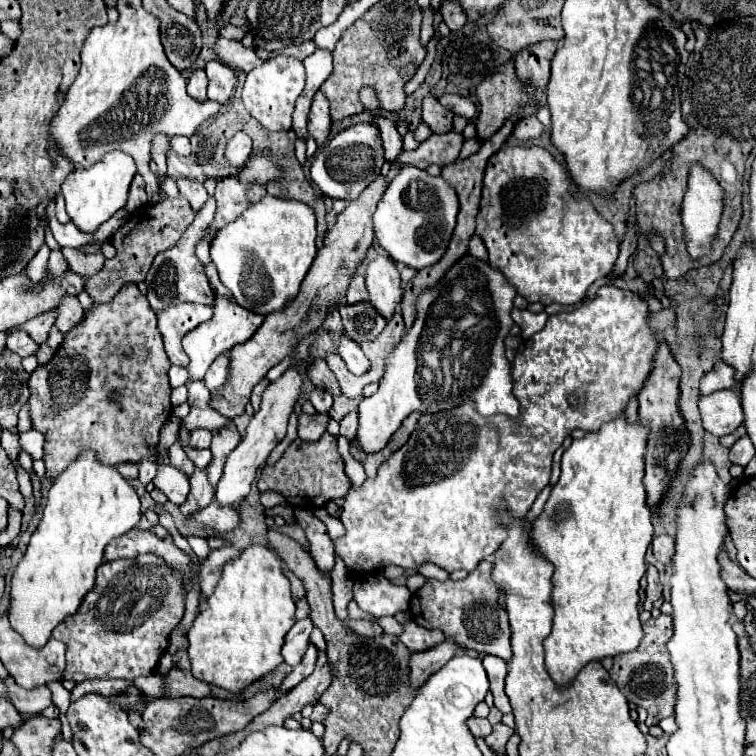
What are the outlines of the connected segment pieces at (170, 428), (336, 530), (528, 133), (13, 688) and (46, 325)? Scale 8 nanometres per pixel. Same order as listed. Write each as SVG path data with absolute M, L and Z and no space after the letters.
M171 415L169 421L165 423L165 427L161 429L161 439L159 439L158 445L161 456L177 441L177 437L179 437L179 425L181 425L181 419L177 419L175 415Z
M325 508L314 509L313 513L317 518L321 519L325 523L328 534L332 540L345 534L345 529L342 523L337 518L331 517L326 512Z
M533 115L533 117L521 119L521 121L515 125L511 137L515 137L517 141L529 141L529 139L533 139L533 137L539 137L541 131L543 131L543 125L541 125L541 123L537 121L537 117Z
M7 677L3 683L5 683L7 691L9 691L9 701L23 715L39 715L45 707L51 705L51 693L49 693L47 687L25 691L11 677Z
M49 311L49 313L45 313L45 315L39 315L37 319L31 319L29 323L25 323L25 325L21 325L21 327L41 345L41 343L47 341L49 331L51 331L51 327L55 325L55 319L57 319L57 313L55 313L55 311Z

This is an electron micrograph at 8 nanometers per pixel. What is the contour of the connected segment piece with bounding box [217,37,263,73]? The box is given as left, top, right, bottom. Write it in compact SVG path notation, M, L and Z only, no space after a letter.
M219 37L219 39L217 39L217 55L219 55L219 59L223 59L229 67L243 69L245 73L249 73L251 69L263 65L263 59L259 59L259 57L255 55L255 49L247 49L247 47L243 47L241 43L231 41L231 39L225 39L225 37Z

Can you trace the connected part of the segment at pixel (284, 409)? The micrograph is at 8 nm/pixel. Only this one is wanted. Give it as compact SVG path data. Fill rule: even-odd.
M295 367L291 371L285 371L277 381L271 381L267 385L267 389L263 391L263 399L261 399L261 409L253 415L245 437L239 441L239 445L231 451L227 463L225 463L225 473L217 485L217 501L221 505L239 505L251 487L251 481L255 479L257 467L263 465L269 457L269 453L275 449L275 445L285 437L285 429L287 429L287 419L293 413L295 403L299 401L303 389L303 379L299 375L299 371L295 371Z

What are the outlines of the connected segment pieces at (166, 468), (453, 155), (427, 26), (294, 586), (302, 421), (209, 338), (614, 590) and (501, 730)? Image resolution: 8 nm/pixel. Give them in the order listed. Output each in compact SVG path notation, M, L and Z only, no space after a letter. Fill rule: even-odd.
M165 455L163 463L159 465L159 471L157 471L157 477L153 479L155 487L161 489L167 499L175 505L183 505L185 499L187 499L187 493L189 493L189 479L185 475L181 475L181 471L177 471L175 467L169 465L169 457Z
M451 133L451 135L431 135L425 143L421 143L415 151L409 153L401 153L395 163L399 163L401 167L405 165L415 165L421 169L427 169L429 165L437 163L437 165L449 165L459 157L461 145L463 145L463 135L461 133Z
M427 8L423 11L423 25L421 25L421 41L423 41L423 45L429 43L433 31L435 31L435 27L433 27L433 13L431 8Z
M283 567L283 571L285 571L285 575L287 575L287 579L291 581L291 595L293 595L293 599L297 601L297 599L301 599L301 597L305 597L305 587L303 587L303 583L287 569L287 567Z
M301 413L299 415L299 437L303 441L317 441L327 431L327 425L329 425L329 415Z
M217 295L213 309L215 309L215 315L209 321L201 323L197 329L189 331L183 339L183 349L191 359L191 363L187 367L189 369L189 379L203 379L209 365L215 361L217 355L229 351L233 345L239 345L239 343L245 343L247 339L251 339L251 335L263 323L263 315L257 315L257 313L251 313L251 311L243 309L241 305L237 305L235 301L231 301L225 295Z
M625 415L601 425L599 431L587 433L583 439L575 439L563 453L561 477L555 483L541 515L533 521L529 531L529 543L545 557L553 567L553 591L551 601L555 609L553 629L543 641L545 667L549 677L557 685L569 685L573 677L591 661L603 661L621 653L635 651L643 639L639 623L639 581L647 571L645 553L653 539L651 513L645 507L643 487L643 455L649 431L639 421L629 425Z
M497 723L497 725L493 725L493 731L485 737L485 743L487 743L491 749L503 753L503 751L505 751L505 743L507 743L507 739L509 739L513 733L515 733L513 727L507 727L507 725L503 725L503 723Z

